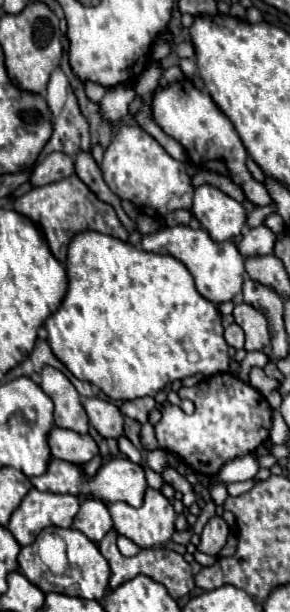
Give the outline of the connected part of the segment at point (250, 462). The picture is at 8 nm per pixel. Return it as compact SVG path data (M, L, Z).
M251 454L247 456L239 456L235 460L229 460L221 466L221 470L217 472L217 476L223 480L223 482L243 482L243 480L249 480L257 474L259 470L259 464L255 462L255 458Z

